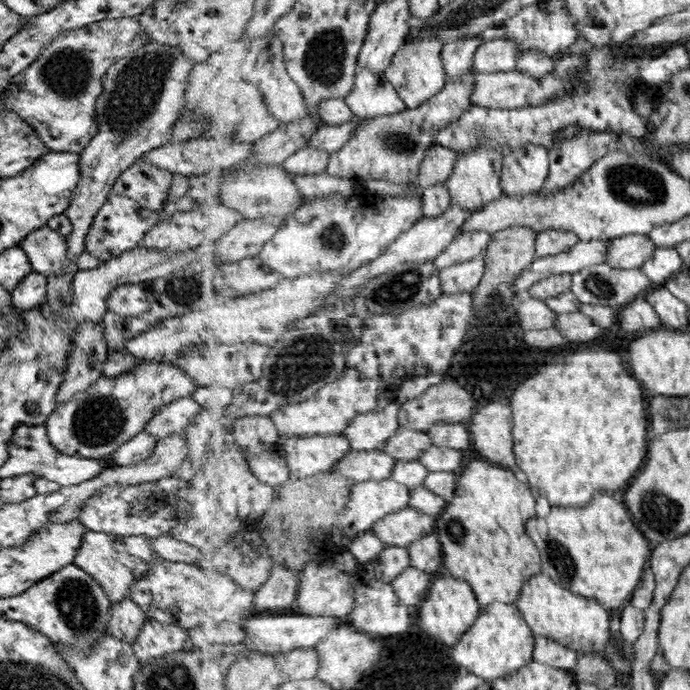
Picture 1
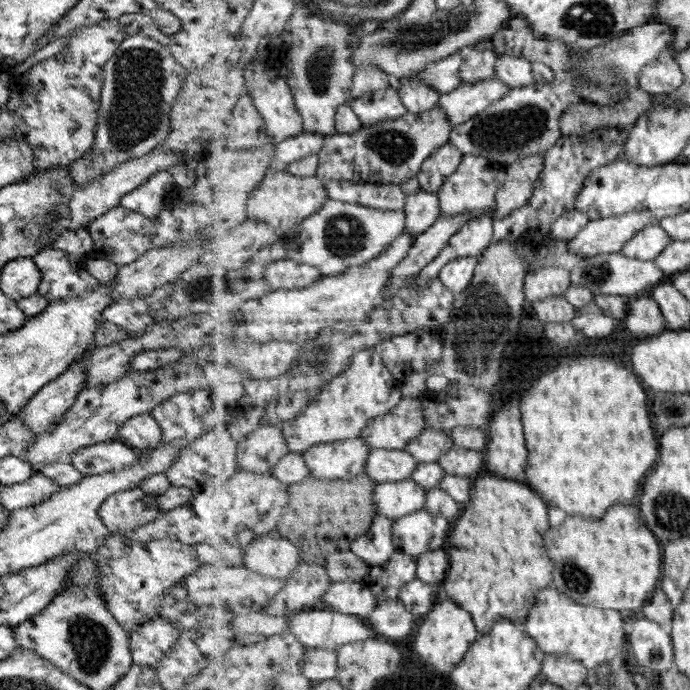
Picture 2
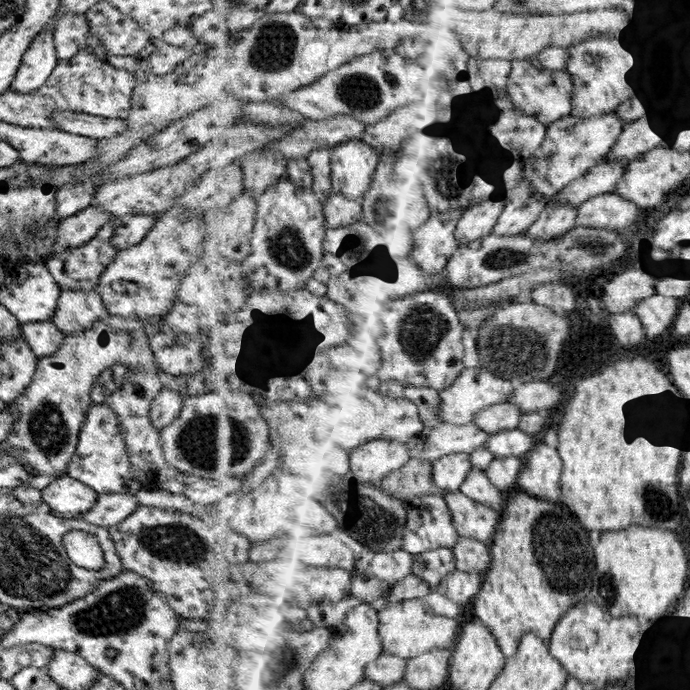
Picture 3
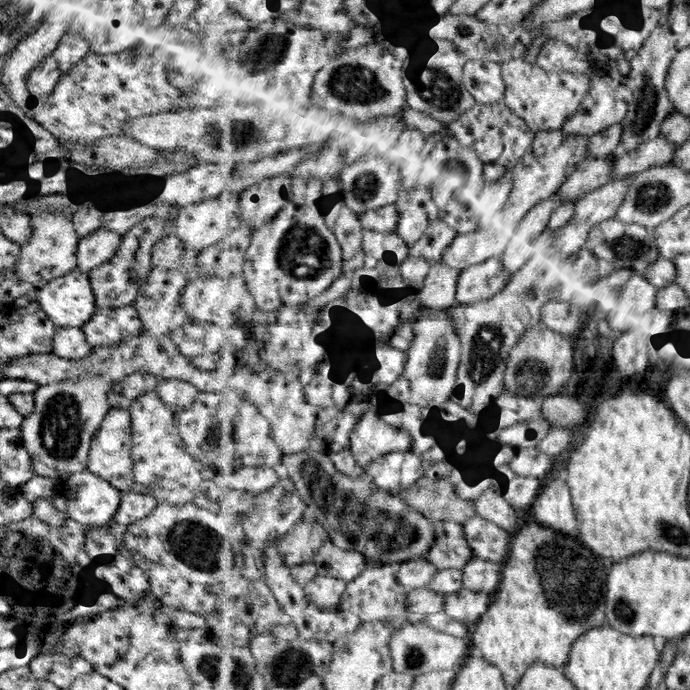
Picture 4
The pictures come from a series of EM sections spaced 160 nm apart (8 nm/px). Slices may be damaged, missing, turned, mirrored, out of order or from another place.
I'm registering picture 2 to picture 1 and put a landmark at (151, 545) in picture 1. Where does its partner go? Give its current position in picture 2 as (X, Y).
(157, 544)

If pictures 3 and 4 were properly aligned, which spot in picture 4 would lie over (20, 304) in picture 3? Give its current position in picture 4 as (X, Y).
(46, 306)

